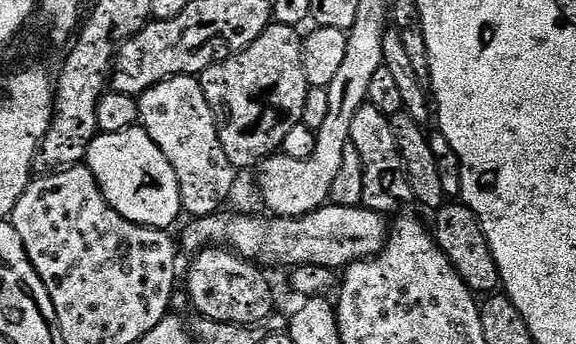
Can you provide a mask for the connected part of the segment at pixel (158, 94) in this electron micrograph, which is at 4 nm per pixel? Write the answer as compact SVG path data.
M178 74L159 82L138 95L139 122L142 129L165 152L165 160L177 172L181 204L191 218L204 218L220 213L223 201L235 186L236 167L229 164L217 136L215 117L205 100L198 77Z

